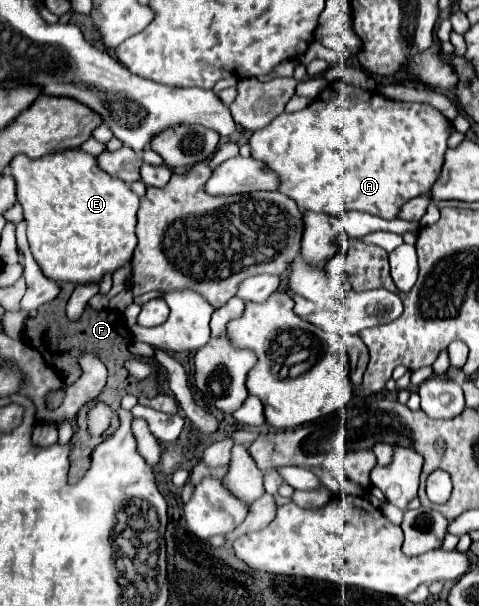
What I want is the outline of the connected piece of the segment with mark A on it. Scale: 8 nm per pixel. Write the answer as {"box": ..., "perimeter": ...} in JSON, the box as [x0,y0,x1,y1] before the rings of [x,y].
{"box":[249,80,451,220],"perimeter":[[[339,80],[335,84],[329,84],[305,110],[299,110],[299,112],[293,112],[293,114],[283,112],[269,126],[253,132],[249,144],[251,144],[251,156],[265,162],[273,172],[279,174],[279,178],[281,178],[279,192],[285,192],[289,198],[293,198],[299,204],[299,208],[305,208],[305,210],[311,210],[311,212],[325,212],[325,214],[333,214],[333,216],[339,216],[341,212],[349,212],[349,210],[359,210],[359,212],[367,212],[367,214],[373,214],[373,216],[381,216],[385,220],[395,220],[405,202],[409,202],[415,196],[421,196],[421,194],[429,192],[431,186],[437,182],[439,172],[441,172],[443,162],[445,162],[449,134],[451,134],[449,132],[449,120],[437,108],[433,108],[431,104],[395,102],[395,100],[383,98],[379,92],[359,90],[359,88],[349,86],[345,80]]]}

